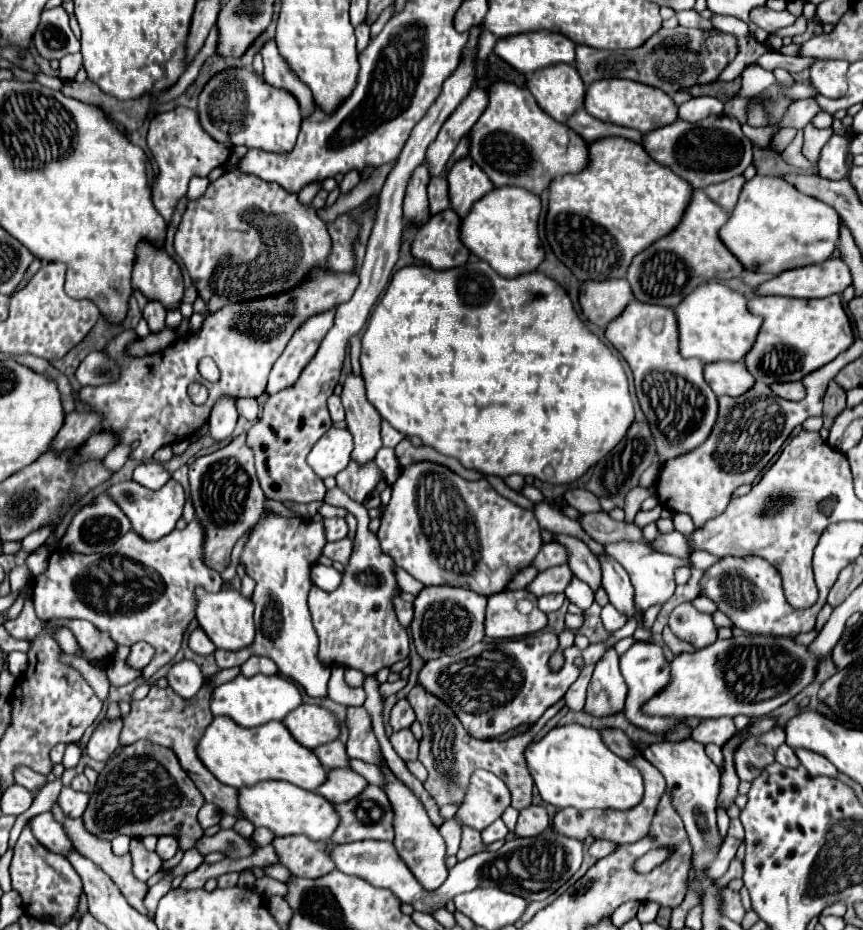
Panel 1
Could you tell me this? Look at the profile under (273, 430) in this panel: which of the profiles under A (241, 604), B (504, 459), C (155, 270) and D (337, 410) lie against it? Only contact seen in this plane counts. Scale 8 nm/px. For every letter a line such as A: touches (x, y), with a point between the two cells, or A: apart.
A: apart
B: touches (378, 300)
C: apart
D: touches (328, 408)

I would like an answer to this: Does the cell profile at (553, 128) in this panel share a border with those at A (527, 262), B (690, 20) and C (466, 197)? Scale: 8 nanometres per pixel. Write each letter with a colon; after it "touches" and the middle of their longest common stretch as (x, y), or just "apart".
A: touches (518, 186)
B: apart
C: touches (481, 170)

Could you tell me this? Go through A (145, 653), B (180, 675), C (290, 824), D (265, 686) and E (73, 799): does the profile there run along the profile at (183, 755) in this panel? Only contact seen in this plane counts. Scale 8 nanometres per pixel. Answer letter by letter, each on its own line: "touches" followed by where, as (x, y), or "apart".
A: apart
B: touches (182, 696)
C: touches (236, 803)
D: touches (209, 703)
E: apart

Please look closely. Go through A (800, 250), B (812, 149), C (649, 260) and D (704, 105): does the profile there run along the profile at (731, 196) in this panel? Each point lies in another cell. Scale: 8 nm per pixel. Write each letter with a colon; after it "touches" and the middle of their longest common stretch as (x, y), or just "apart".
A: touches (738, 196)
B: apart
C: touches (715, 202)
D: apart

